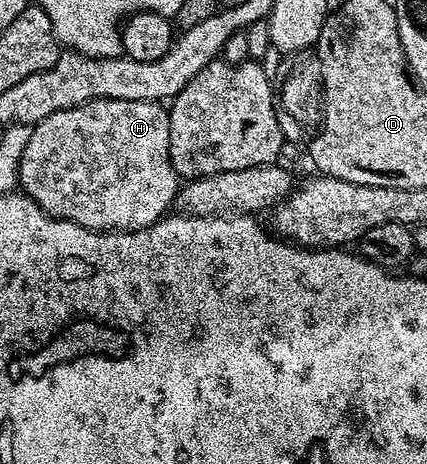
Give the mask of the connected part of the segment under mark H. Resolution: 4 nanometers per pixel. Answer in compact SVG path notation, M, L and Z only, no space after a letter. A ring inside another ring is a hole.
M92 99L89 103L83 103L74 109L62 109L58 113L50 113L50 117L35 124L31 130L26 149L22 152L18 187L23 194L30 196L44 212L52 215L55 219L74 221L91 231L141 231L165 218L175 204L178 176L170 161L170 117L168 116L168 107L163 102Z

